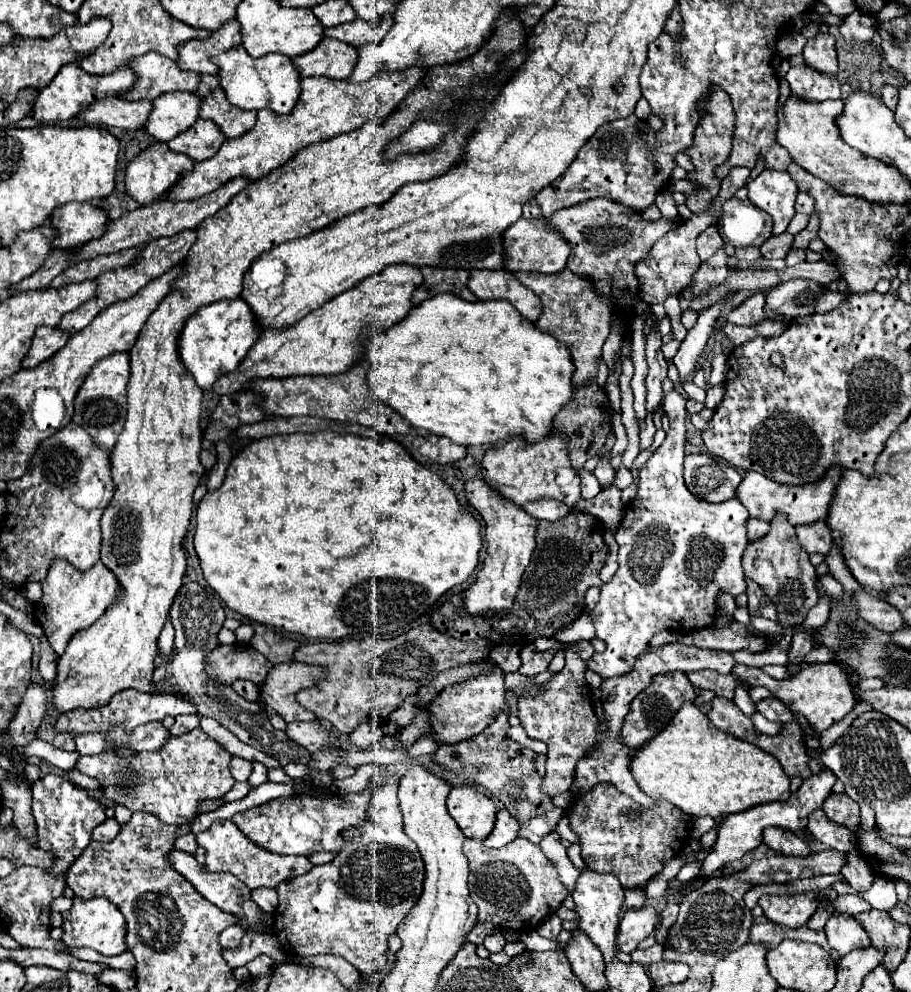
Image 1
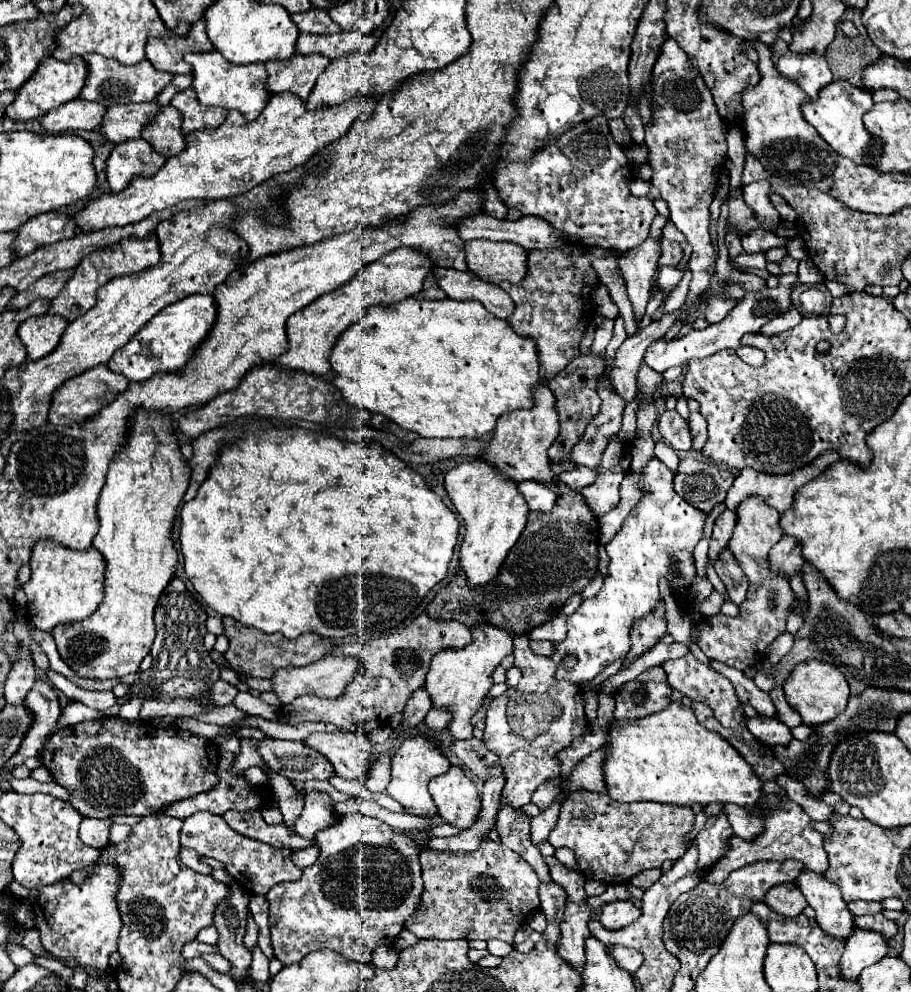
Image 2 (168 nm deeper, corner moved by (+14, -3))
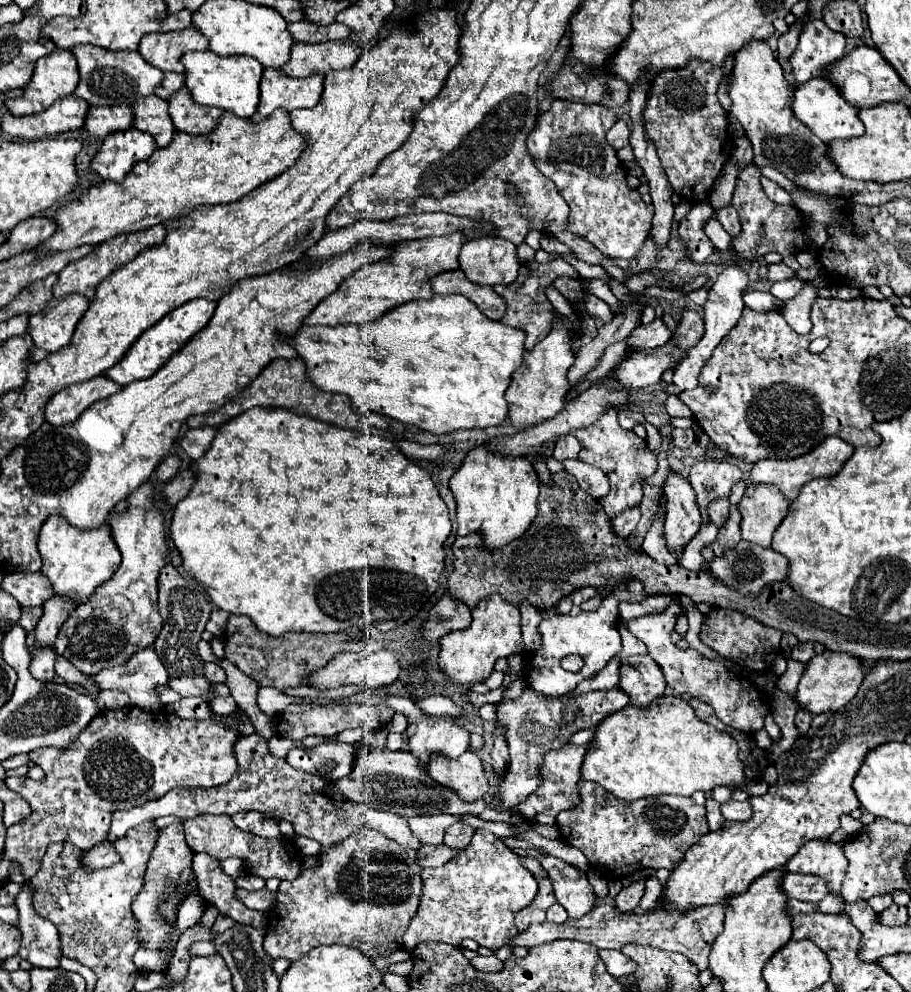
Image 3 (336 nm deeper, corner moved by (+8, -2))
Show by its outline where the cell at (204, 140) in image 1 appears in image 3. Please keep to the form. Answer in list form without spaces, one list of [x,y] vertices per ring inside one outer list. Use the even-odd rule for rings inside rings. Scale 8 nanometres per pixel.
[[[156,95],[142,97],[134,103],[134,127],[150,133],[158,147],[168,147],[176,133],[170,115],[166,113],[166,101]]]

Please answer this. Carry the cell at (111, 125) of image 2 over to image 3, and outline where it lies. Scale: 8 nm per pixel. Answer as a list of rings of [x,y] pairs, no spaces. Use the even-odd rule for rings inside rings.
[[[116,105],[116,107],[90,107],[84,129],[88,129],[94,137],[108,137],[110,133],[132,129],[132,107],[128,105]]]

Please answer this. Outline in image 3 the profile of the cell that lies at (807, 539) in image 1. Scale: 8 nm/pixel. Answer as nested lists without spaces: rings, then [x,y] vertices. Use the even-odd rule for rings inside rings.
[[[740,541],[734,549],[728,549],[724,557],[714,557],[710,561],[712,575],[722,579],[730,587],[738,585],[738,593],[742,593],[742,595],[756,595],[770,581],[786,579],[788,569],[790,567],[786,565],[786,557],[782,557],[780,553],[774,553],[774,549],[764,549],[760,545],[746,543],[746,541]]]

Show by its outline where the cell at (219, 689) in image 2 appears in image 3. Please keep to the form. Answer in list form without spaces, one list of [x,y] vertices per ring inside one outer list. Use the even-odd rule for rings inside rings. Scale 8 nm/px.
[[[204,675],[176,677],[176,679],[170,679],[168,685],[176,693],[180,693],[182,697],[202,697],[202,699],[208,699],[208,693],[212,691],[212,683]]]

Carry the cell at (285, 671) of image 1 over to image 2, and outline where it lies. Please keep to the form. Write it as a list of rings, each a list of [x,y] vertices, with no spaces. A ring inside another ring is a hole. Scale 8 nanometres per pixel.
[[[328,654],[324,656],[322,660],[318,662],[312,662],[304,668],[282,668],[274,674],[272,678],[272,684],[274,684],[274,692],[280,696],[280,700],[284,704],[290,704],[294,698],[298,696],[318,696],[318,698],[336,698],[336,696],[342,696],[346,686],[362,674],[362,662],[360,658],[354,658],[354,656],[334,656],[334,654]]]

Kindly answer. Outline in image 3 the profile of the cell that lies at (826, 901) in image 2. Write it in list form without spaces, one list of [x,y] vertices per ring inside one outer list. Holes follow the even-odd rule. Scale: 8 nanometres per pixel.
[[[810,841],[784,865],[784,869],[792,873],[822,877],[834,895],[840,895],[846,867],[848,861],[842,853],[842,847],[832,841]]]

